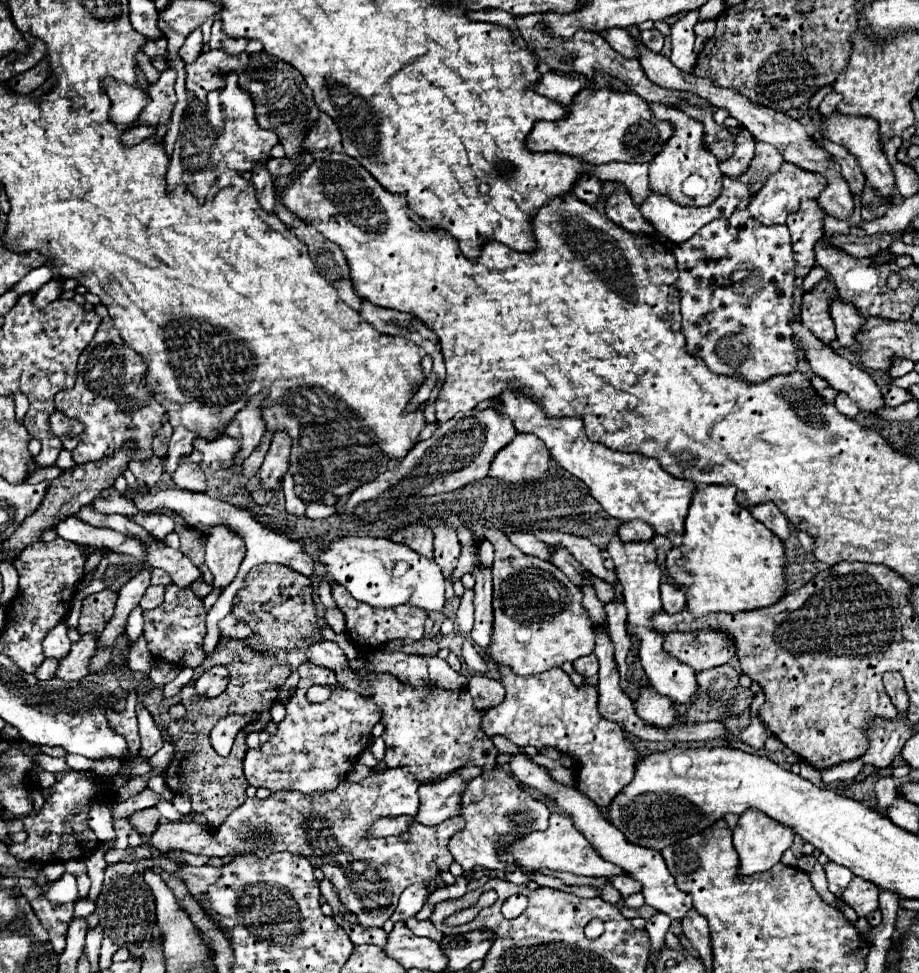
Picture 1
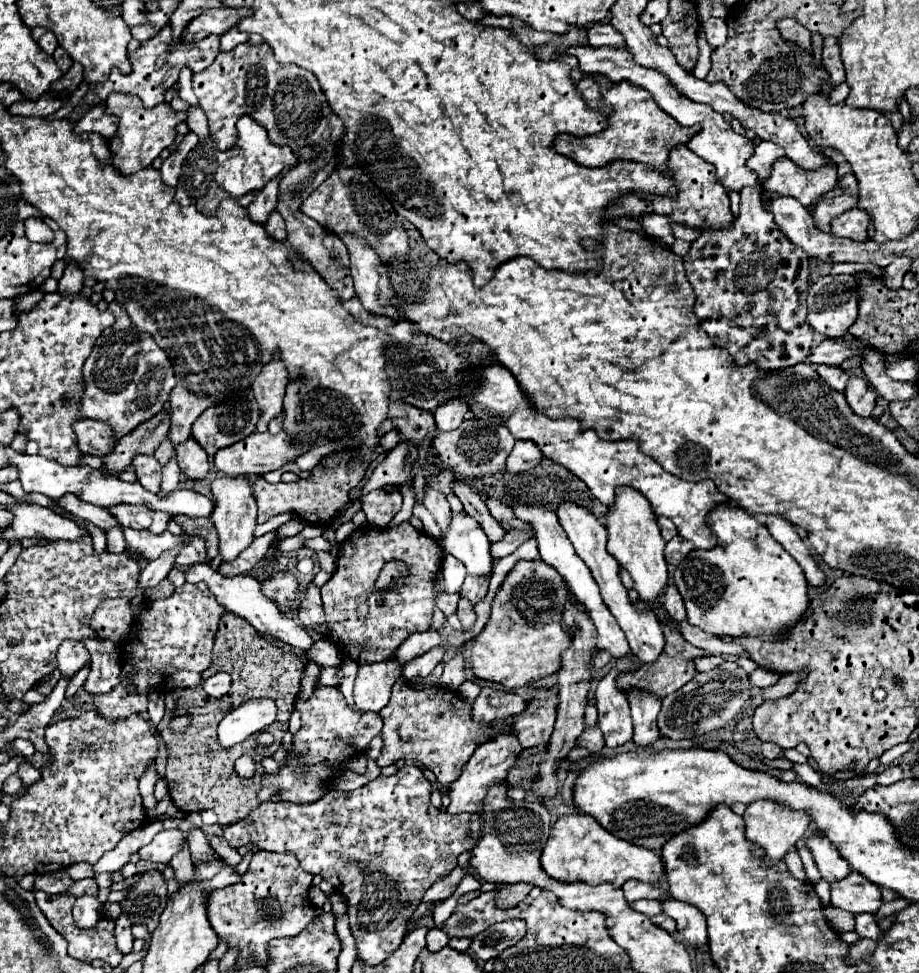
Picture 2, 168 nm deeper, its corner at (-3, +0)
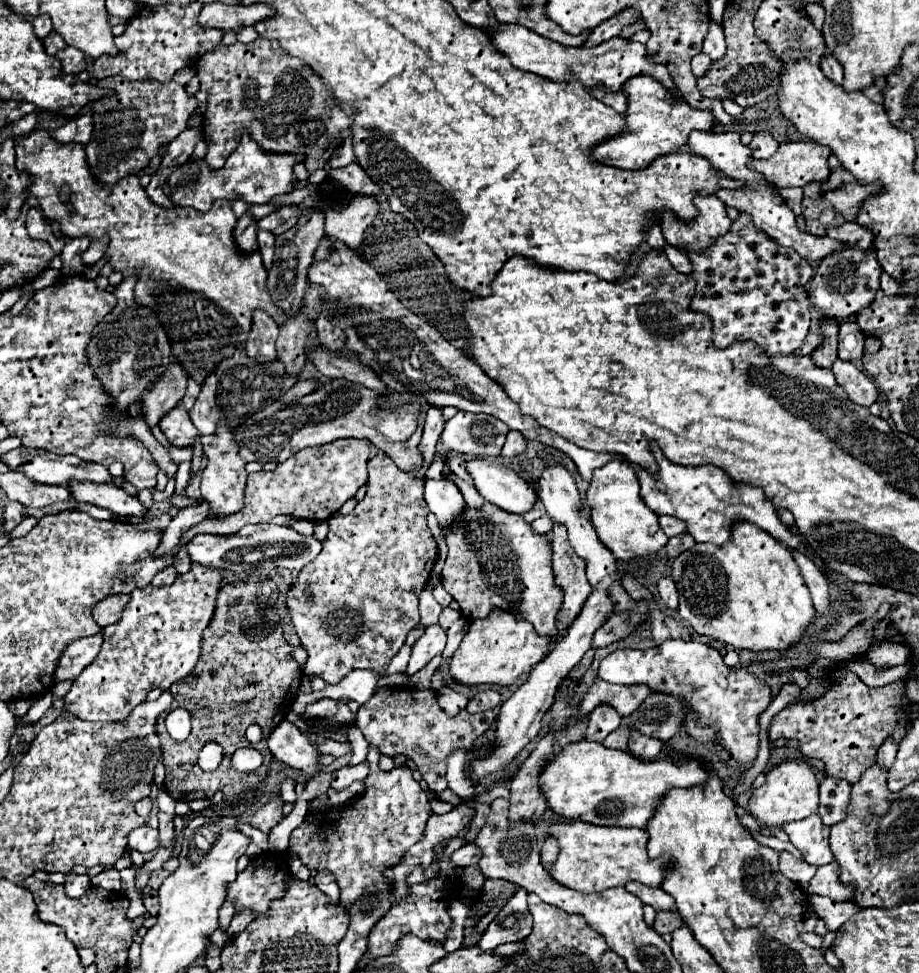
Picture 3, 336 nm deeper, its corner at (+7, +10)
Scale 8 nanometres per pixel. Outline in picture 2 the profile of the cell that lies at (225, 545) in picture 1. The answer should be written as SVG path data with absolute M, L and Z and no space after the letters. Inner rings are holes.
M235 476L235 478L217 478L211 484L215 512L211 514L211 520L215 522L217 534L219 534L219 552L223 556L223 562L235 560L245 548L253 542L253 530L257 526L257 504L251 494L249 478L247 476Z

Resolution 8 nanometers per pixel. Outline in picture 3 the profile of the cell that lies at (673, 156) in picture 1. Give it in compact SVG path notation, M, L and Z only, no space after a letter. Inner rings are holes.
M697 194L693 198L693 204L699 214L689 222L683 222L669 210L661 214L665 240L673 246L679 246L681 250L703 250L709 246L709 242L713 242L713 238L717 238L717 234L725 234L731 226L725 204L717 196Z

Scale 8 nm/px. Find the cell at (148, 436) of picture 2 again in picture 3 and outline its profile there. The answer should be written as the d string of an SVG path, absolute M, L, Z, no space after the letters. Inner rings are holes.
M171 362L169 370L161 378L157 378L153 390L149 390L149 394L145 394L145 398L141 400L141 414L149 428L157 426L159 420L177 406L177 402L185 394L185 386L185 372L181 370L181 366L177 366L177 362Z

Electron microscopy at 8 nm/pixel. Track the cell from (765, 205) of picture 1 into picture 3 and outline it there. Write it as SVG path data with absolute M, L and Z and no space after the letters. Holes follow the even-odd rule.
M785 142L779 146L779 150L767 158L767 160L753 160L751 168L761 172L771 184L779 186L779 188L803 188L805 184L819 180L825 182L831 174L829 166L827 166L827 158L829 158L831 150L823 144L817 142Z

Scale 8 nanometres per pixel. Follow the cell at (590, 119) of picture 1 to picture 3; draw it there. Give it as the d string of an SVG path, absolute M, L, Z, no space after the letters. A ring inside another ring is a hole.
M649 76L629 78L623 84L623 92L627 94L627 110L623 114L627 128L593 146L591 158L601 164L627 170L645 168L653 158L677 152L687 142L691 130L707 130L713 126L713 114L709 110L695 110L687 102L673 102Z

